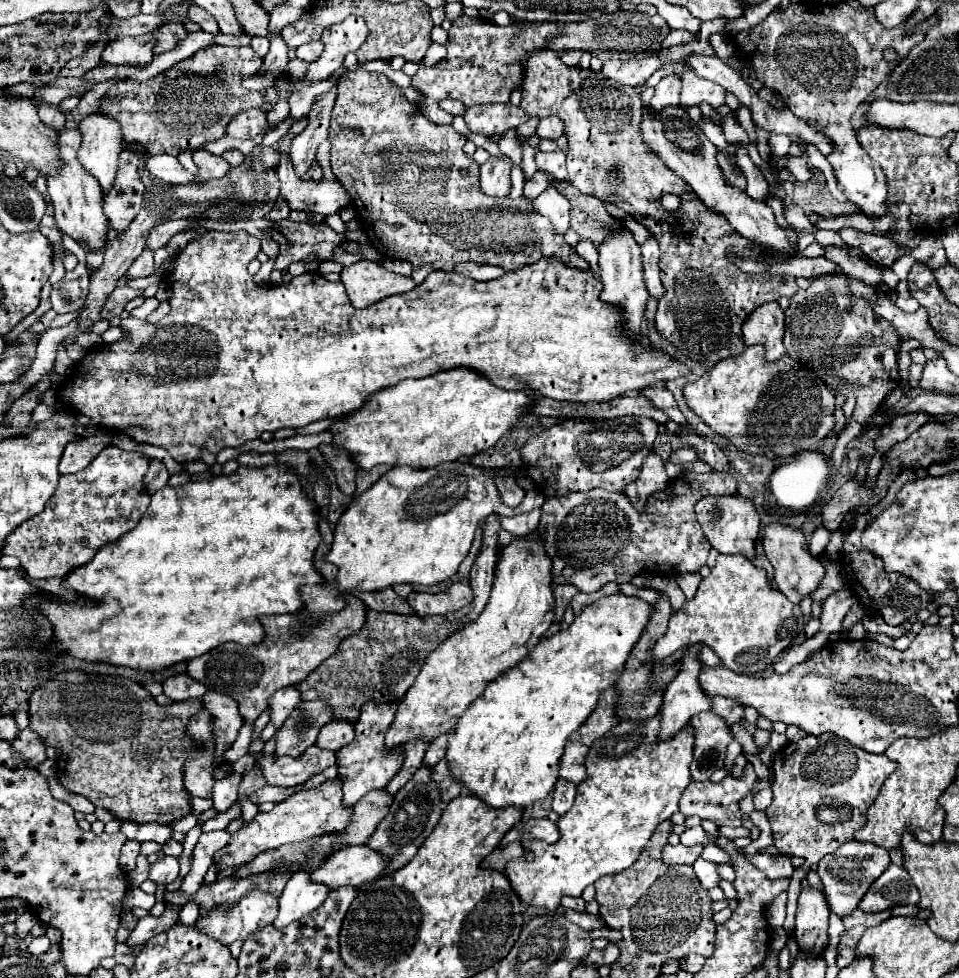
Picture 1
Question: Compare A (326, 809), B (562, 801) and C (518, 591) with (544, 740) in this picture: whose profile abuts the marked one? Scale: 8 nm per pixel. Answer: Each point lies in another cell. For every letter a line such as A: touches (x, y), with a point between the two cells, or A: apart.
A: apart
B: touches (554, 785)
C: touches (492, 680)

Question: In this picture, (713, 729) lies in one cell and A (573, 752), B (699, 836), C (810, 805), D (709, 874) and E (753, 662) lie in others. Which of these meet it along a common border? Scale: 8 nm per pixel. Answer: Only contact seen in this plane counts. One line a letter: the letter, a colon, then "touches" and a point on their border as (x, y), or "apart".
A: apart
B: apart
C: apart
D: apart
E: apart

